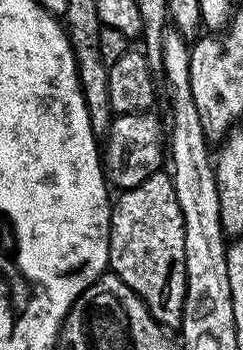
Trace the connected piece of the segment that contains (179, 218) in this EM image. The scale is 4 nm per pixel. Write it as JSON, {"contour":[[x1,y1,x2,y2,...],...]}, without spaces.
{"contour":[[161,172,142,180,138,188,119,195,108,224,108,264,146,304,150,316,165,328,179,327,186,296,186,228,184,213,171,177]]}

